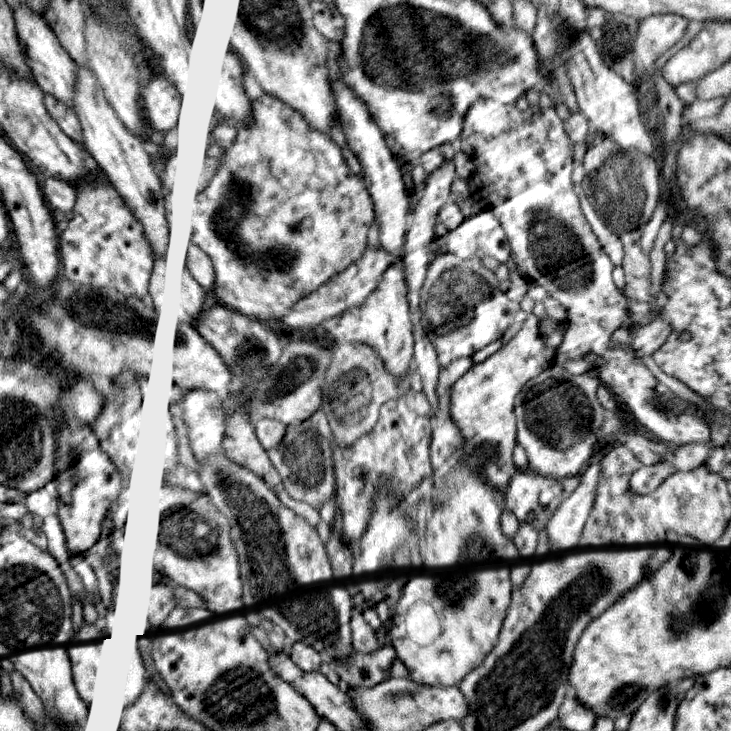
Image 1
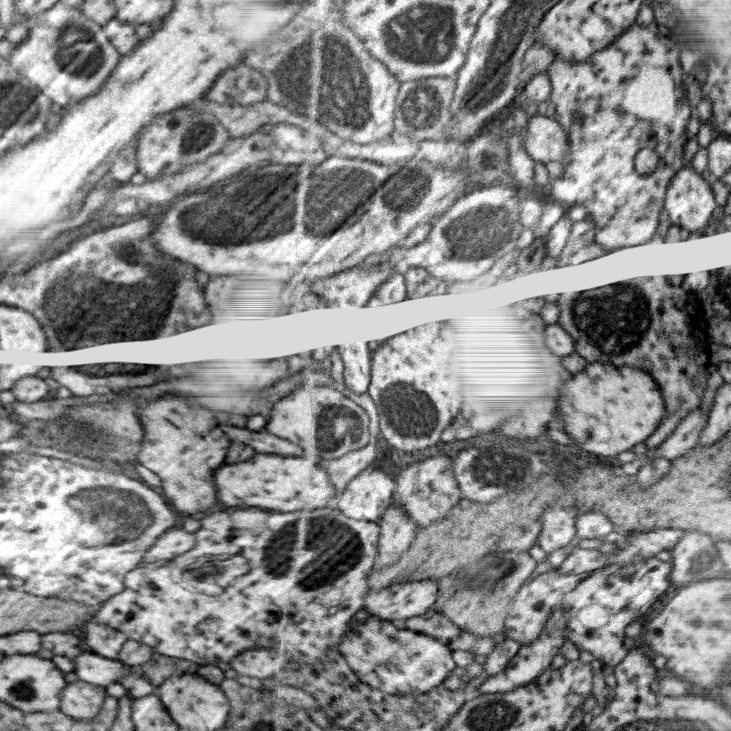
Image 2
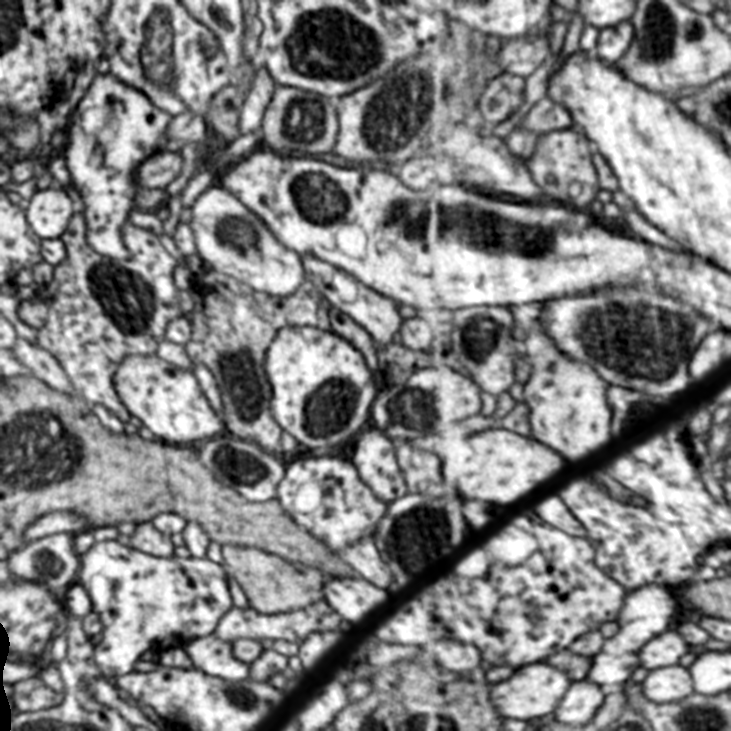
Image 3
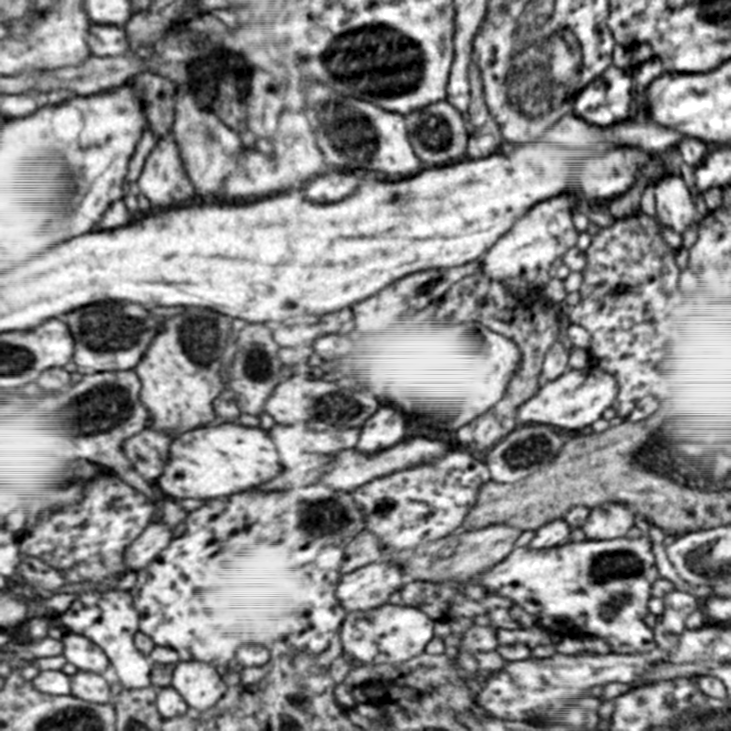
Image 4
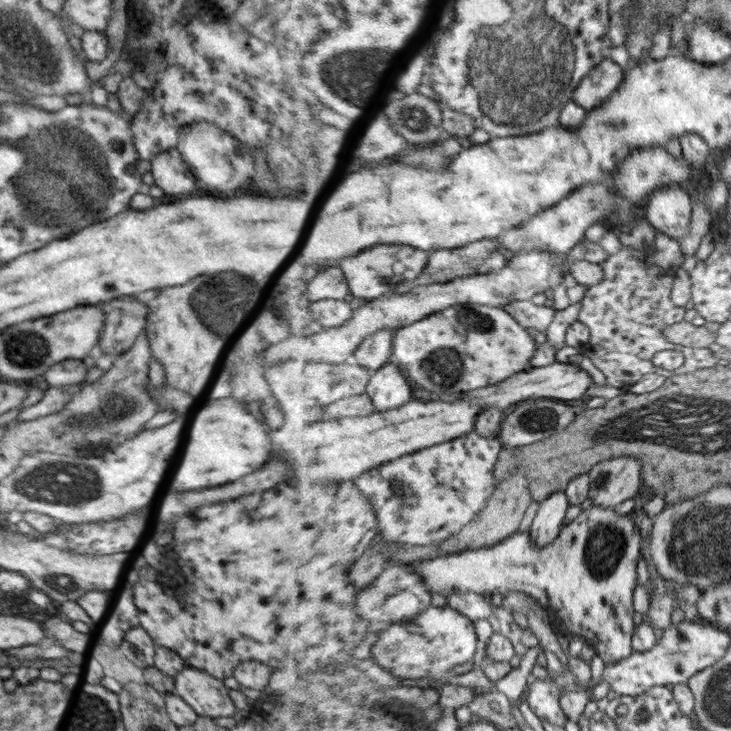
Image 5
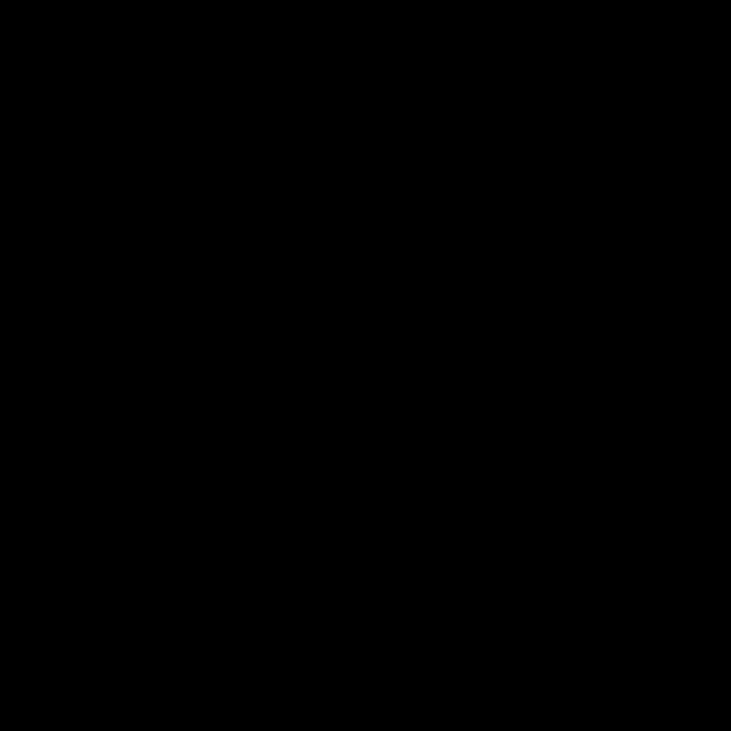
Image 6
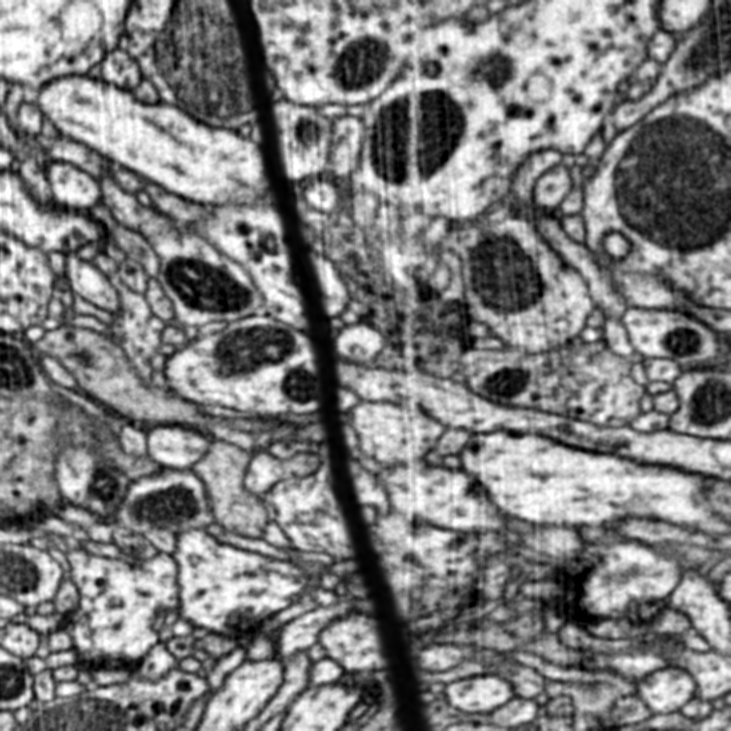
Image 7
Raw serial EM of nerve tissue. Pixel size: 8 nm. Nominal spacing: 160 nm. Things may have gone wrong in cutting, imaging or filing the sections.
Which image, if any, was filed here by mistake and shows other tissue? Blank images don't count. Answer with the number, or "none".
1

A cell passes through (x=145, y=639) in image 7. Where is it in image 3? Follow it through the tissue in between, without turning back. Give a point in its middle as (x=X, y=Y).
(x=144, y=601)

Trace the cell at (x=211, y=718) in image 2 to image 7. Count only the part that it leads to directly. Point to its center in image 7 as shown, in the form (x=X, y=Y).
(x=482, y=695)

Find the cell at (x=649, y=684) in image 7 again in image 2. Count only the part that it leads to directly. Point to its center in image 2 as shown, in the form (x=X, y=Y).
(x=79, y=701)

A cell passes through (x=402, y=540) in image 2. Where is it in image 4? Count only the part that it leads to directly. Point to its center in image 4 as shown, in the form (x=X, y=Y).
(x=361, y=551)

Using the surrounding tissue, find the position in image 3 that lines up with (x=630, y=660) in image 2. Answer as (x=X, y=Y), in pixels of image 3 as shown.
(x=99, y=661)

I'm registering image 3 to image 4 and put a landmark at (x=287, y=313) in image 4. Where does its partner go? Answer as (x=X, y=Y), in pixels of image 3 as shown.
(x=446, y=300)

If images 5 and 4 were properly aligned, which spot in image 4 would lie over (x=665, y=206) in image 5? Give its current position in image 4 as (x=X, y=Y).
(x=663, y=190)

